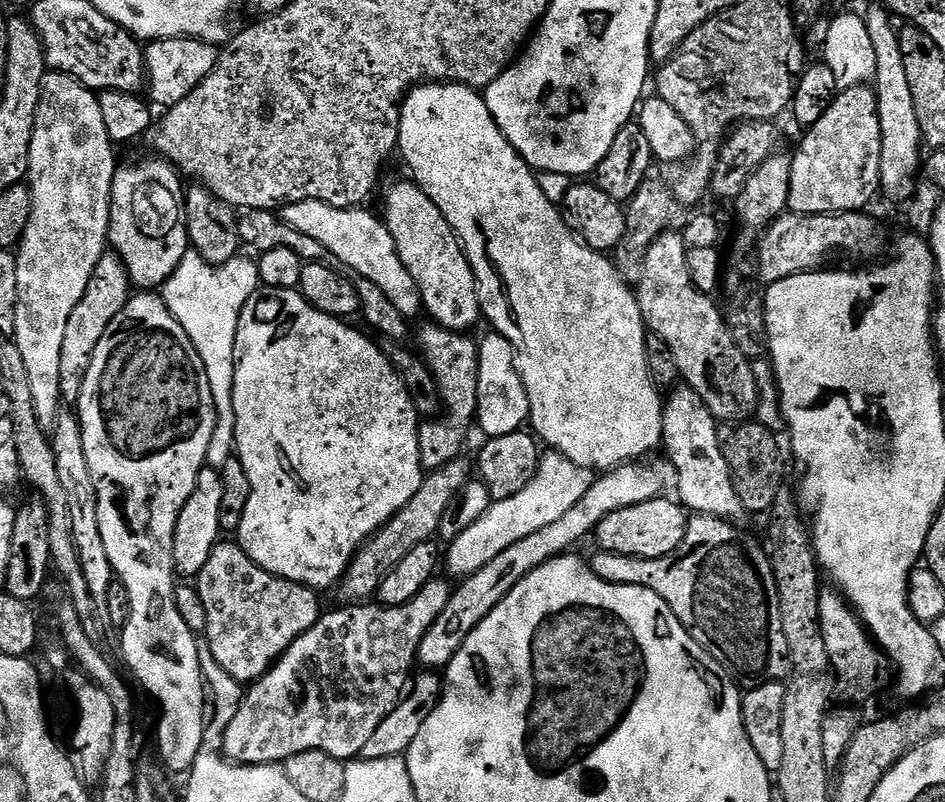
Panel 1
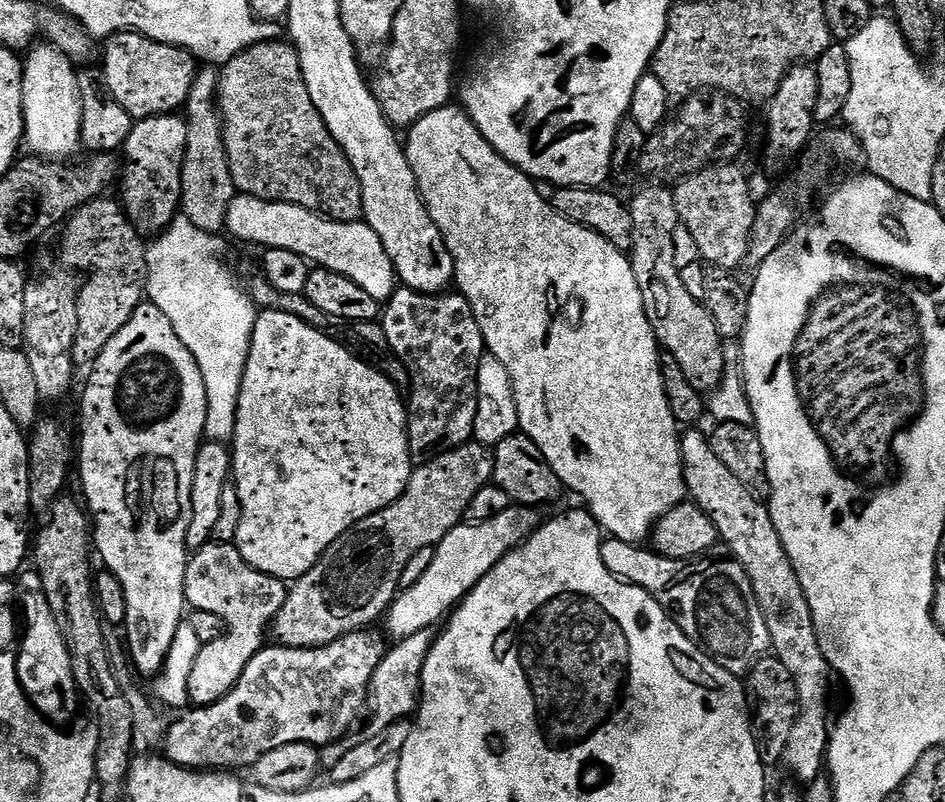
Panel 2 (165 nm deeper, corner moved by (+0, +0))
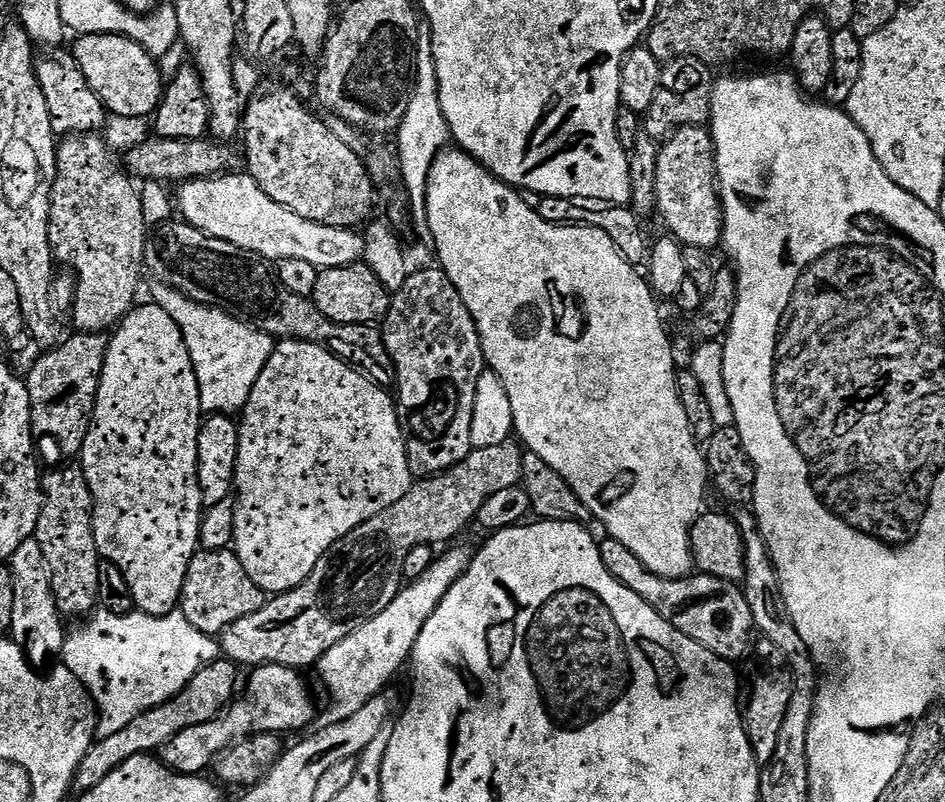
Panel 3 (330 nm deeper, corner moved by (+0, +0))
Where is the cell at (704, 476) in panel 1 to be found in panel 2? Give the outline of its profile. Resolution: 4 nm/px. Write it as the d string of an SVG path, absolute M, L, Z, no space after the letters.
M688 430L681 435L680 438L680 457L682 458L682 470L684 471L684 486L687 495L690 497L691 503L697 504L703 512L709 516L714 522L716 527L716 535L721 541L724 540L728 543L731 559L737 560L739 564L746 570L746 574L750 578L750 586L754 586L754 598L758 598L758 606L762 610L762 614L766 618L766 630L770 630L770 642L772 643L771 651L780 659L782 666L786 666L786 670L790 670L790 674L794 678L794 686L798 690L798 698L800 703L798 705L798 715L796 717L796 725L792 728L792 733L788 739L788 745L784 751L783 763L788 764L788 768L801 780L801 785L807 786L813 780L825 771L826 757L828 755L828 737L830 735L830 723L828 724L828 708L824 704L828 704L832 700L832 680L834 684L834 673L831 666L826 662L826 658L822 654L822 650L818 646L818 634L814 630L814 618L810 614L810 602L806 602L806 594L802 590L802 582L798 582L798 574L794 570L794 566L790 562L790 558L786 554L786 546L782 546L782 538L778 538L778 530L774 530L774 522L772 516L766 511L765 505L762 503L761 497L752 489L742 486L742 482L738 482L738 478L734 478L734 474L730 474L730 470L726 470L725 464L719 460L718 454L714 454L714 450L710 446L708 436L705 433L696 432L700 430Z

